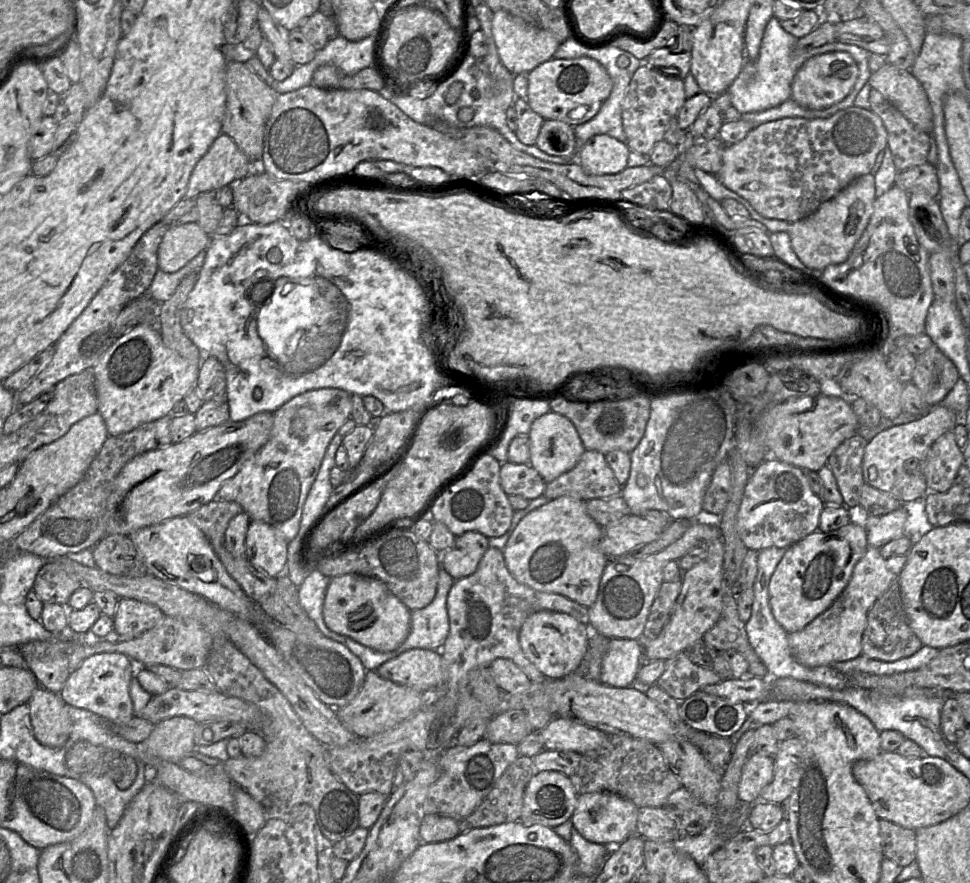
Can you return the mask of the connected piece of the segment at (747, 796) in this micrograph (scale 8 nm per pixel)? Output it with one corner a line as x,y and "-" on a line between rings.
752,753
743,767
738,798
746,807
753,804
774,776
774,757

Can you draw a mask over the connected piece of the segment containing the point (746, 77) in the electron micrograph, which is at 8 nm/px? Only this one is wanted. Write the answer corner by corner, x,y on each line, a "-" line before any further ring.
772,17
766,25
759,55
755,60
745,60
739,76
728,88
731,105
741,114
761,112
776,107
791,98
792,82
799,68
811,57
828,52
844,51
849,53
858,66
858,77
853,87
852,95
858,95
863,86
868,82
871,71
869,69
869,56
871,52
859,46
831,42
813,48
805,52
797,52
796,43
798,38
786,32
780,20

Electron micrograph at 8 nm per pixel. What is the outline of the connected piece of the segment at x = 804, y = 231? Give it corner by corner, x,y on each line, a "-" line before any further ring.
868,173
853,180
833,198
822,203
812,214
791,223
788,234
791,239
792,249
799,260
806,267
820,271
829,265
845,262
869,223
875,199
875,176

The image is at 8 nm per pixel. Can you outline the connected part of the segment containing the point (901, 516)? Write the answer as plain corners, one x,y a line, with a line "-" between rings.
903,506
882,516
863,516
861,524
867,533
868,545
880,549
891,540
905,535
907,511

